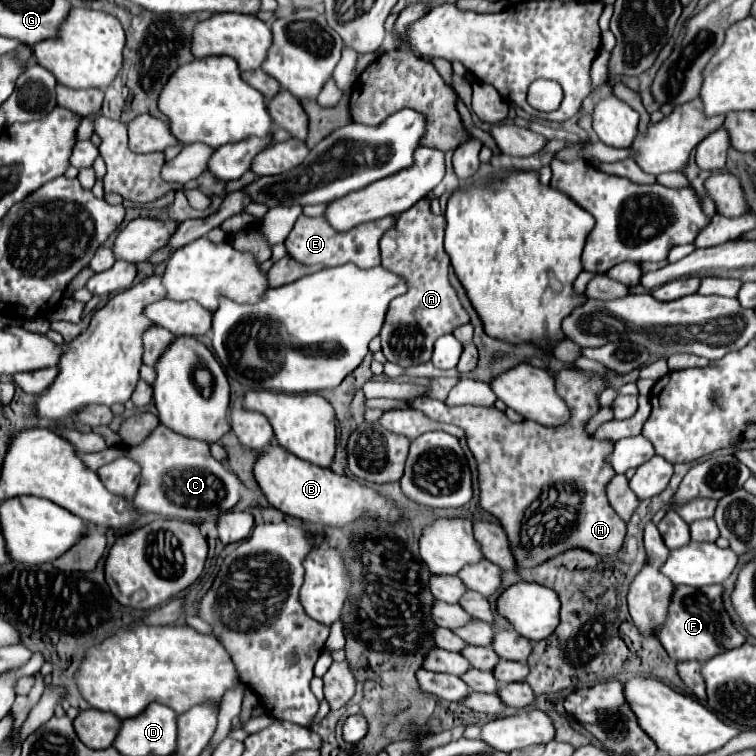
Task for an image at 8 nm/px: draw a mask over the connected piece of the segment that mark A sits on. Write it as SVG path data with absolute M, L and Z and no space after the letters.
M424 197L414 207L400 213L394 227L390 227L380 239L382 267L402 277L408 285L406 295L396 297L390 303L380 331L384 357L400 367L412 367L430 361L434 341L440 335L452 333L454 327L470 321L454 287L448 281L450 257L442 245L444 225L444 217L436 217L430 211L430 199Z

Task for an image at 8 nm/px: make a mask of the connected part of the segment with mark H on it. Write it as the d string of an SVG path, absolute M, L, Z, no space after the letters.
M564 369L556 375L556 391L568 403L572 417L570 423L562 427L542 427L534 421L514 423L506 417L504 411L492 407L478 405L458 405L450 407L444 401L432 399L428 395L408 399L406 403L414 409L424 411L428 417L438 419L442 423L458 425L466 431L468 447L474 453L480 473L480 505L488 513L492 513L508 533L514 557L520 567L534 567L566 549L584 547L598 555L614 555L622 547L622 539L626 535L626 523L618 517L618 513L610 507L604 487L616 475L610 471L606 463L606 455L612 451L612 441L598 441L584 433L584 421L590 419L598 411L596 395L608 387L602 379L586 377L582 373Z

